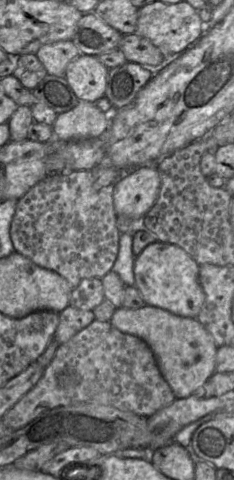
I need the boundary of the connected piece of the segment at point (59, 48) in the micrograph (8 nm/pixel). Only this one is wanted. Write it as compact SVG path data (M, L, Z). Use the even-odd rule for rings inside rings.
M71 40L45 44L35 54L47 74L64 76L67 66L80 55L79 49Z

